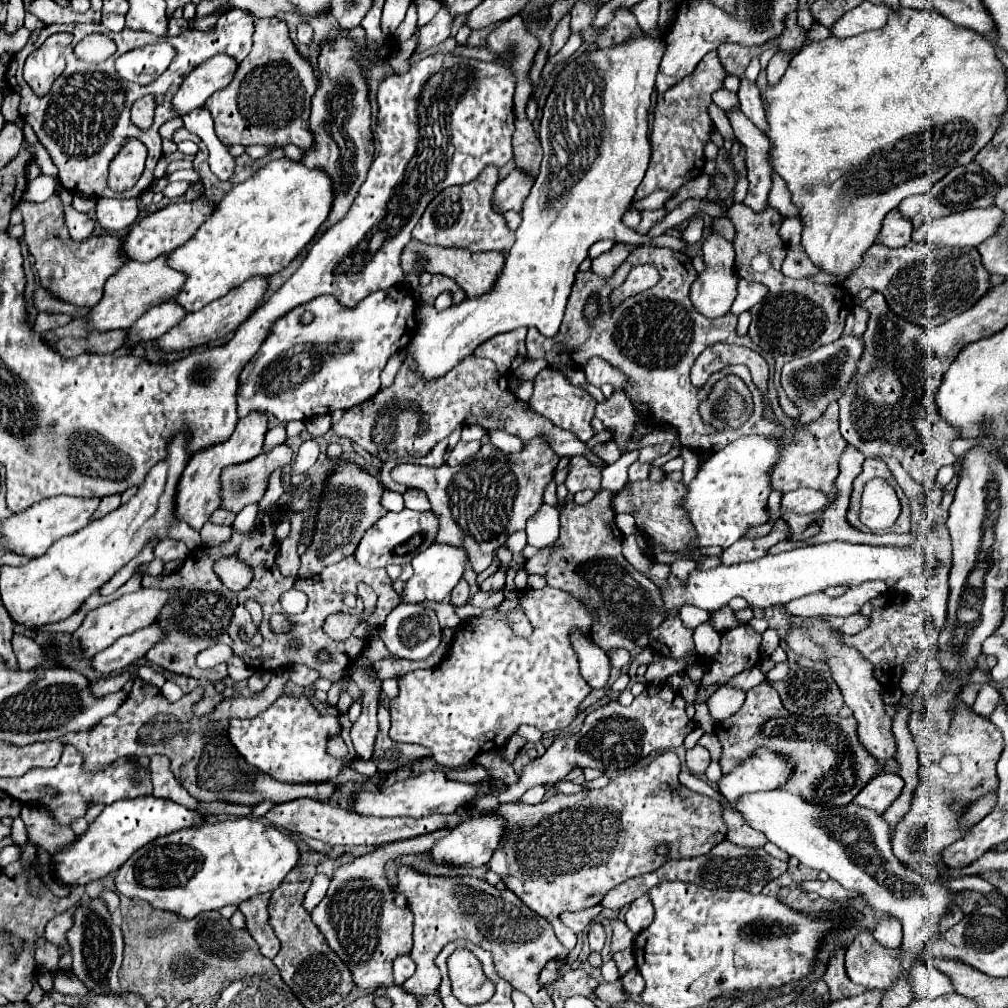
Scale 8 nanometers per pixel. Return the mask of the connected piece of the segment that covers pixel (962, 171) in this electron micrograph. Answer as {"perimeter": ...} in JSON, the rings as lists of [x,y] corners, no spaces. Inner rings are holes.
{"perimeter":[[[972,161],[966,167],[952,169],[940,183],[930,187],[930,191],[926,193],[926,203],[924,203],[922,211],[920,211],[920,217],[924,221],[926,219],[942,219],[942,217],[948,217],[950,213],[958,213],[958,211],[966,211],[966,209],[992,207],[998,189],[1000,189],[998,181],[990,173],[986,173],[978,163]]]}

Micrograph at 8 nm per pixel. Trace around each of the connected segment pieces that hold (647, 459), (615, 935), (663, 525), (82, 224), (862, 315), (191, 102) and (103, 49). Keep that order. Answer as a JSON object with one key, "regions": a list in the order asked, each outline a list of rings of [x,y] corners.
{"regions":[[[[650,445],[646,447],[642,447],[638,450],[639,458],[638,461],[641,463],[652,463],[654,459],[658,459],[658,457],[662,457],[662,455],[666,455],[670,449],[668,449],[670,445]]],[[[612,919],[612,939],[610,939],[610,951],[622,951],[630,949],[634,945],[634,933],[628,929],[628,925],[622,919]]],[[[668,477],[664,478],[662,483],[652,483],[652,481],[628,481],[622,491],[616,493],[614,499],[614,511],[616,513],[630,513],[636,519],[638,531],[648,535],[656,545],[676,553],[678,557],[688,555],[688,547],[694,545],[694,529],[690,525],[690,519],[682,507],[686,493],[685,485],[675,482]]],[[[62,189],[58,197],[60,197],[62,207],[64,207],[64,219],[66,219],[66,227],[70,231],[70,237],[74,241],[82,241],[82,239],[90,237],[90,233],[94,229],[94,221],[86,213],[80,213],[72,207],[72,193]]],[[[856,307],[856,309],[850,313],[850,319],[846,319],[846,329],[844,329],[844,335],[848,335],[848,333],[862,335],[862,333],[866,331],[868,317],[870,317],[870,313],[866,313],[866,309]]],[[[214,55],[202,65],[198,65],[180,85],[178,93],[172,99],[174,109],[180,115],[190,113],[192,109],[198,109],[206,103],[206,99],[216,93],[218,89],[224,89],[234,79],[234,73],[238,69],[238,63],[226,55]]],[[[90,35],[90,37],[84,37],[74,47],[74,55],[85,62],[102,63],[102,61],[106,61],[114,53],[116,53],[116,45],[106,35]]]]}

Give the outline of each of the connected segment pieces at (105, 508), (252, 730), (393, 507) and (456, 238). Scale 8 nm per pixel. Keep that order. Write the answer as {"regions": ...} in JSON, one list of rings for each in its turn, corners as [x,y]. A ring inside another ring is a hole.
{"regions":[[[[114,493],[110,497],[102,497],[102,501],[100,501],[100,505],[98,505],[98,509],[96,509],[96,513],[94,513],[92,519],[98,519],[98,517],[102,517],[102,515],[114,511],[114,509],[118,509],[118,505],[120,505],[120,495]]],[[[278,697],[278,701],[274,701],[264,713],[252,717],[252,719],[234,719],[230,721],[230,741],[232,745],[246,757],[246,761],[254,767],[258,767],[260,771],[272,775],[278,781],[284,783],[318,783],[318,781],[332,781],[336,779],[344,767],[350,767],[356,757],[354,755],[346,755],[346,757],[332,757],[328,753],[328,739],[332,737],[340,737],[342,725],[338,715],[320,715],[312,703],[306,701],[306,697]]],[[[385,489],[381,503],[387,511],[400,512],[404,507],[402,494]]],[[[486,167],[476,181],[468,185],[456,185],[456,187],[444,189],[430,201],[422,219],[414,227],[412,237],[416,241],[430,243],[430,245],[462,247],[472,253],[510,251],[516,237],[514,237],[514,231],[508,227],[504,215],[496,213],[490,205],[494,197],[494,185],[498,185],[498,169]]]]}

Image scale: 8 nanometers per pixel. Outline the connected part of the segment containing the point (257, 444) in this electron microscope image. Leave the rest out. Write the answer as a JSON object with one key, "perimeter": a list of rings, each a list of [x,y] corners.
{"perimeter":[[[262,411],[256,413],[248,413],[246,417],[238,419],[234,433],[230,435],[228,441],[212,445],[210,449],[202,449],[200,453],[194,453],[192,459],[188,461],[180,485],[178,485],[178,495],[176,495],[176,515],[186,521],[188,525],[192,525],[196,531],[202,529],[202,525],[208,521],[208,517],[218,509],[220,505],[220,471],[226,465],[232,463],[242,463],[248,461],[252,457],[256,457],[258,453],[262,453],[262,445],[264,445],[264,437],[268,433],[268,415]]]}

